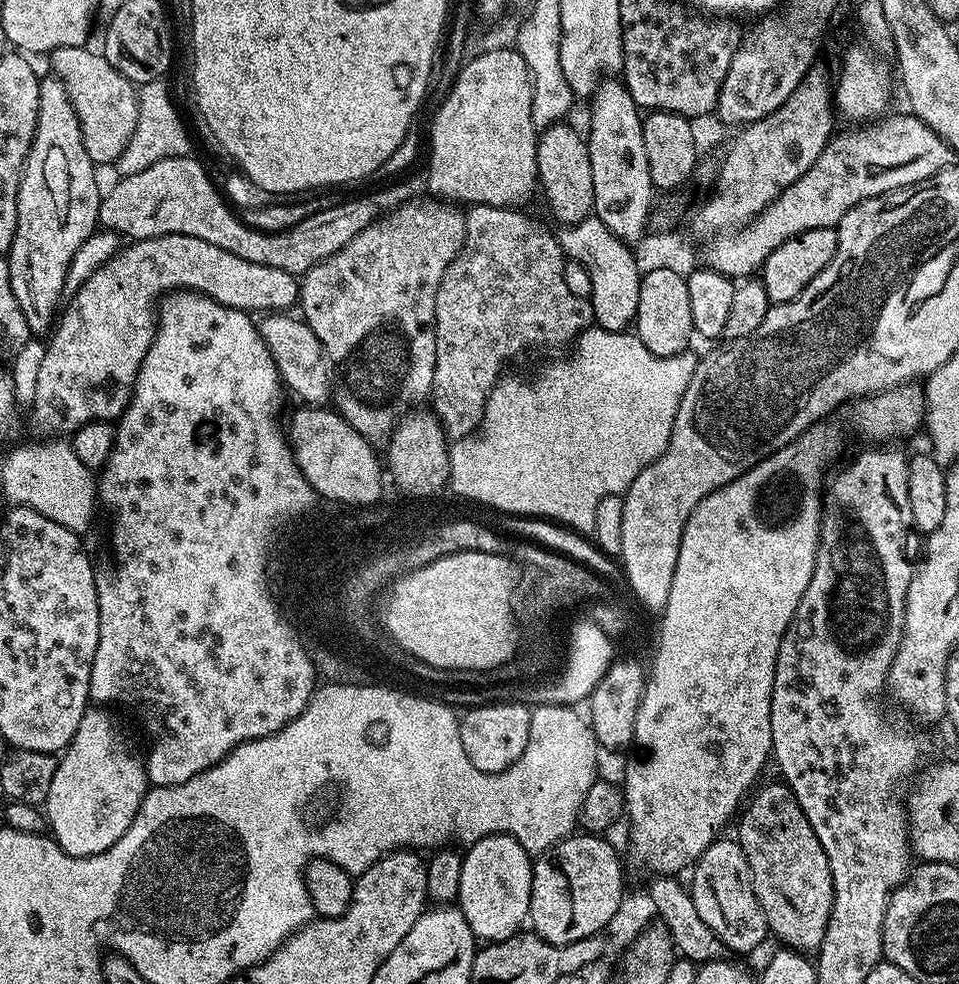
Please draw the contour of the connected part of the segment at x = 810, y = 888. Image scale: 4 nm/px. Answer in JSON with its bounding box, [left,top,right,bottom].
[738,782,832,954]

